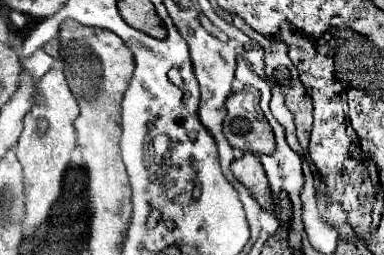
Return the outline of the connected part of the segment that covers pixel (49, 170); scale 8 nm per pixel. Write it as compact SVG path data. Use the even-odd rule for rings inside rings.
M53 68L37 82L35 104L31 112L25 116L25 128L17 142L17 158L23 166L23 202L25 202L25 218L23 218L23 236L35 234L35 230L47 220L51 206L57 202L63 190L63 172L71 160L71 152L75 148L75 118L79 116L79 106L75 96L71 94L67 80L61 70Z

